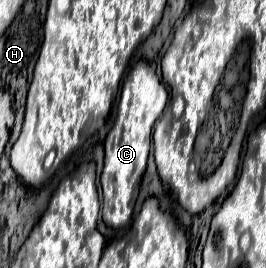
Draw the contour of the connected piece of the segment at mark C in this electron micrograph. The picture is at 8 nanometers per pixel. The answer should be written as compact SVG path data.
M145 60L137 62L137 66L127 74L119 100L119 114L105 138L105 166L101 174L103 188L103 222L111 228L121 228L129 224L133 216L135 198L139 192L141 178L145 174L149 150L151 150L151 134L157 118L165 110L169 100L167 88L157 78L151 64Z

